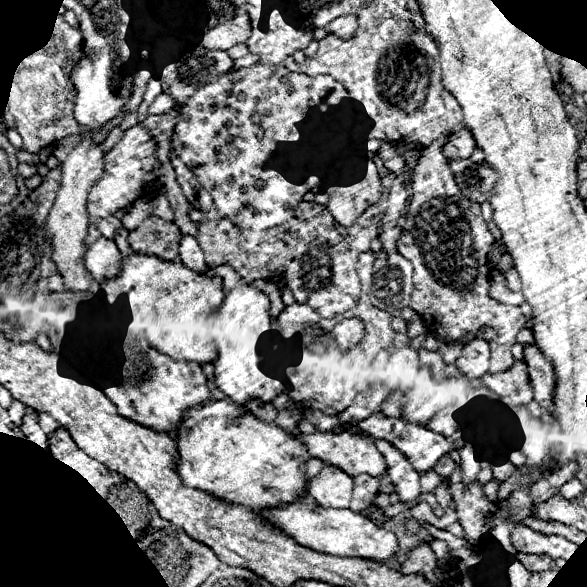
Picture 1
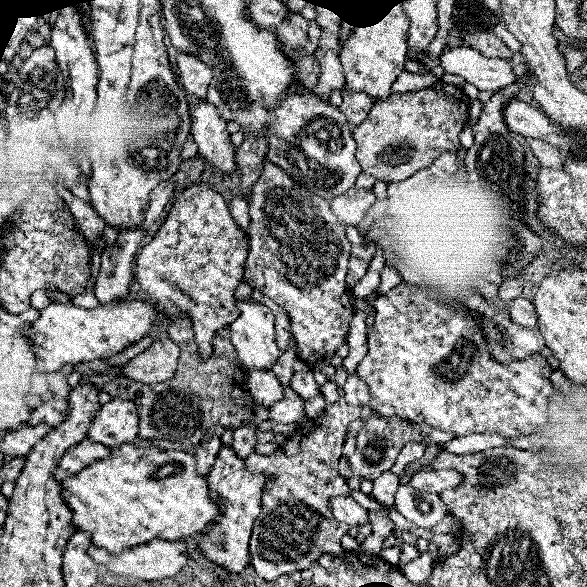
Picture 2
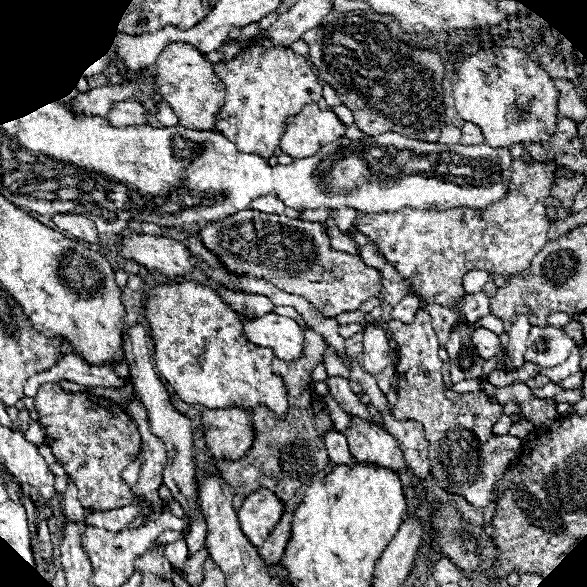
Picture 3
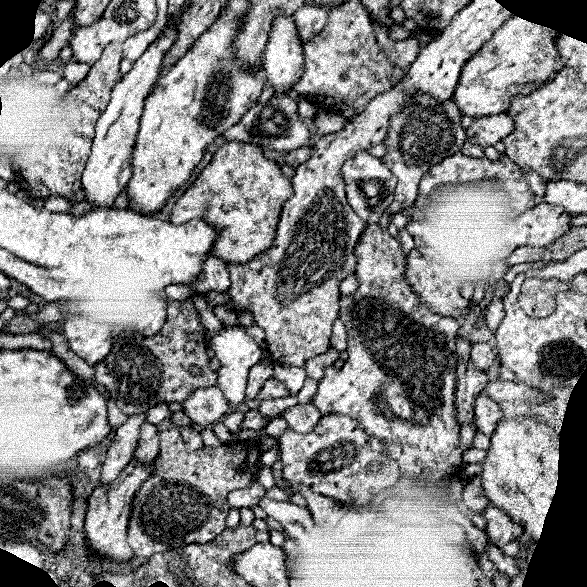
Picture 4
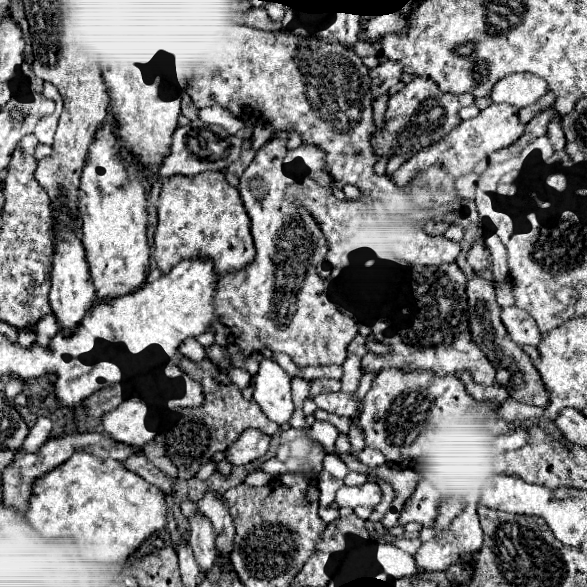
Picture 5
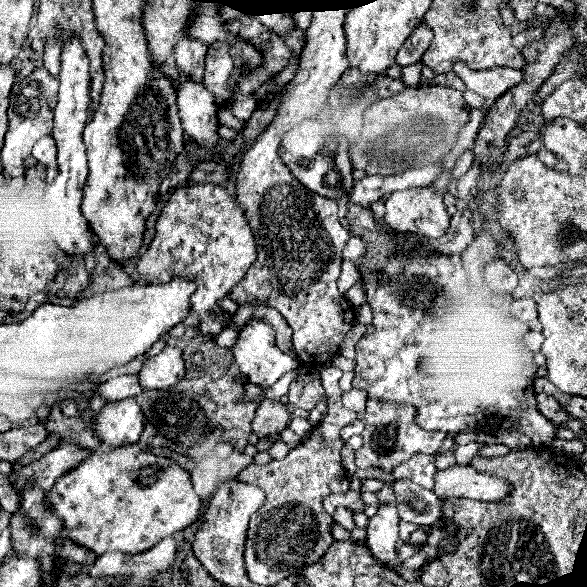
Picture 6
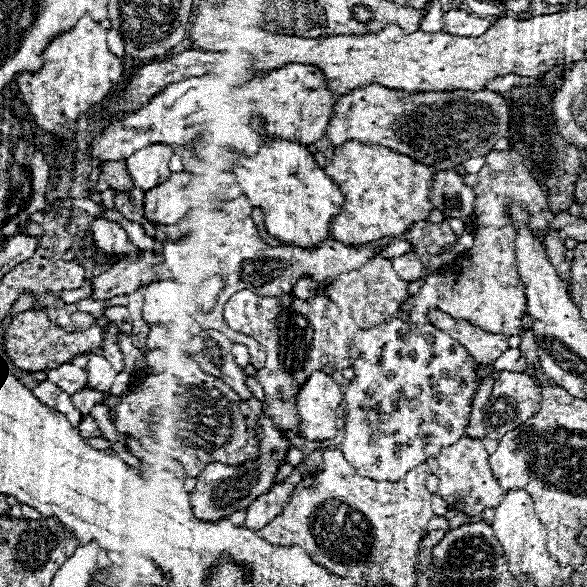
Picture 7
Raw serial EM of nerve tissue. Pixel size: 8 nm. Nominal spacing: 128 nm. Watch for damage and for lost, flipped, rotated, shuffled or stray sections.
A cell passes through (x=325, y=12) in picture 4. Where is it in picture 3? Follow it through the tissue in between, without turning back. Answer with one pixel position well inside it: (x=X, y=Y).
(x=80, y=227)

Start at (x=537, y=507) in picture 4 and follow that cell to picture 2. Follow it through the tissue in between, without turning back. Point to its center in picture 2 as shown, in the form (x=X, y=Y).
(x=581, y=314)

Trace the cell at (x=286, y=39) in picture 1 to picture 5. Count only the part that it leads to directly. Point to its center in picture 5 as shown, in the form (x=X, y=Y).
(x=498, y=127)

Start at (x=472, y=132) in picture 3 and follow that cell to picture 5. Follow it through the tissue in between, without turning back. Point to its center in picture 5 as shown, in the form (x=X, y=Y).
(x=521, y=328)

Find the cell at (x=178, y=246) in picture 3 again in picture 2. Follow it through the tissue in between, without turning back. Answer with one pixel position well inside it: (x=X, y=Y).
(x=211, y=134)

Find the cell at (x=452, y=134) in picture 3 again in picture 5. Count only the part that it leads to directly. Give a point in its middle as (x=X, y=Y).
(x=478, y=258)

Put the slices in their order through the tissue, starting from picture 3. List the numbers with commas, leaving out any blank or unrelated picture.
3, 2, 6, 4, 5, 7, 1

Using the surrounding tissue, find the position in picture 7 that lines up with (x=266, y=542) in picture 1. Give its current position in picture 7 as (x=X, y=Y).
(x=166, y=88)

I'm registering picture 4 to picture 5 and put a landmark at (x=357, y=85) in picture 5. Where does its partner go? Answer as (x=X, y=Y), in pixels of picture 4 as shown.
(x=440, y=132)

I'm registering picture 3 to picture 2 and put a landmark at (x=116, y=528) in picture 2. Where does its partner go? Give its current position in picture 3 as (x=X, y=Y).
(x=340, y=584)

